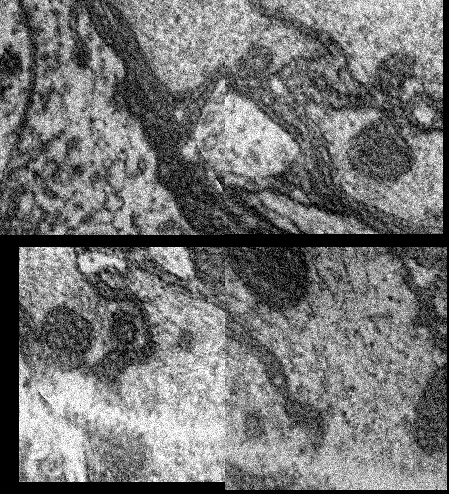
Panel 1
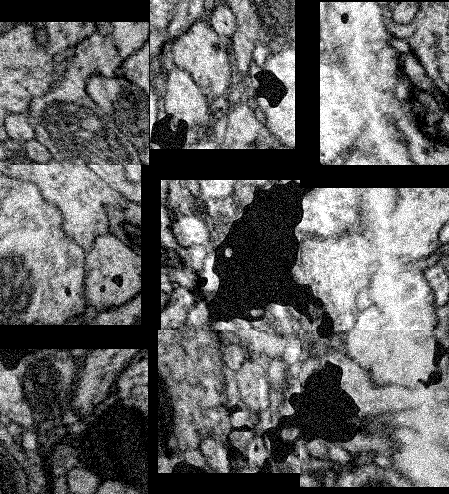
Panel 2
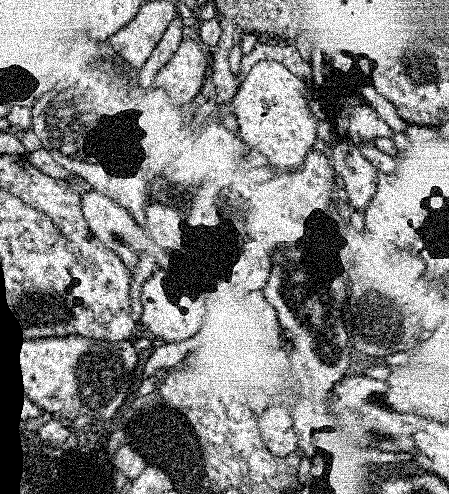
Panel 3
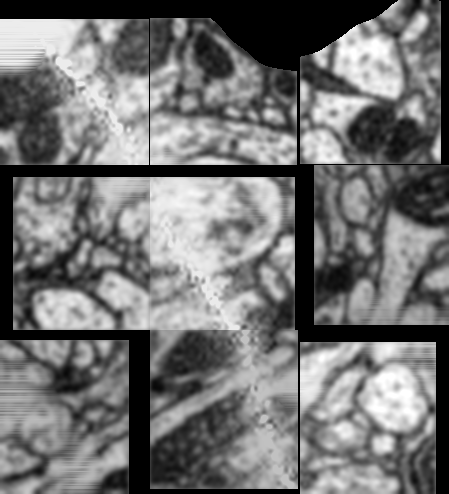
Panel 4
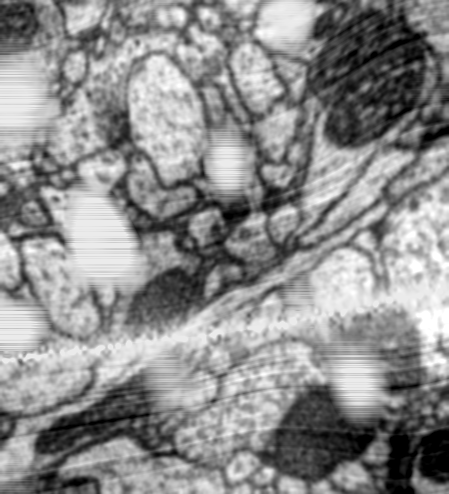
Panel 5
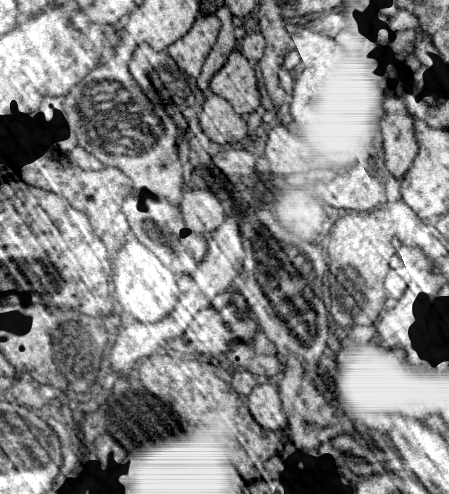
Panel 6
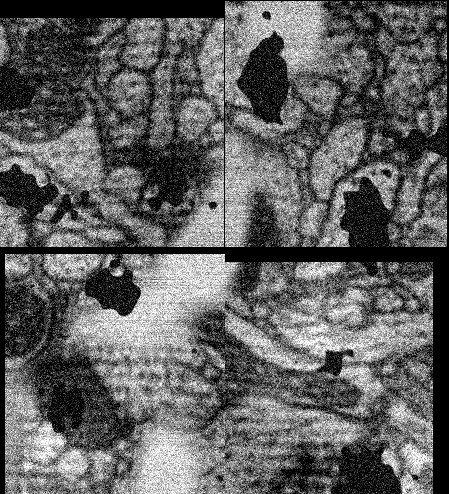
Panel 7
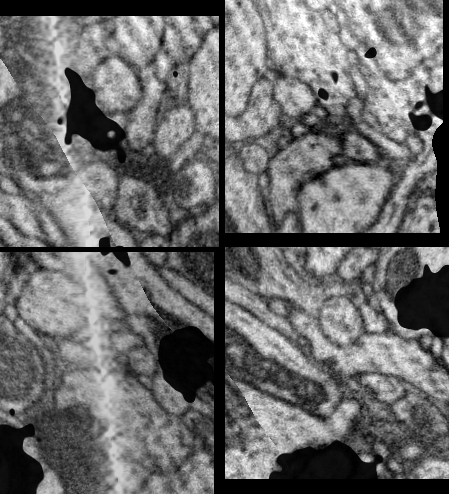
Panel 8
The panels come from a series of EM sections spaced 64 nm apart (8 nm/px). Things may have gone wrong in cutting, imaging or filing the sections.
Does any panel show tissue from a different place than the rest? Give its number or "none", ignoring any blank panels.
1

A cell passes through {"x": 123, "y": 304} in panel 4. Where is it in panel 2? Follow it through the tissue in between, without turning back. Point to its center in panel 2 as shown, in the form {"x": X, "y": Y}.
{"x": 428, "y": 202}

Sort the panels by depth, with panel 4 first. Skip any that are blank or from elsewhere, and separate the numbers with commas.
4, 8, 7, 5, 3, 6, 2

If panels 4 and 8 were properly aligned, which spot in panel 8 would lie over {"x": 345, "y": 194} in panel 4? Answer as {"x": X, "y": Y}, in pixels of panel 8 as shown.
{"x": 132, "y": 82}

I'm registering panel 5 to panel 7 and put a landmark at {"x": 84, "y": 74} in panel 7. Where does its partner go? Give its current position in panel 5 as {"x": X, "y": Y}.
{"x": 324, "y": 84}

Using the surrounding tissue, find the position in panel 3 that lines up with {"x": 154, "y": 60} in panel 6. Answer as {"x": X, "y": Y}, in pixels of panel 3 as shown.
{"x": 94, "y": 58}

